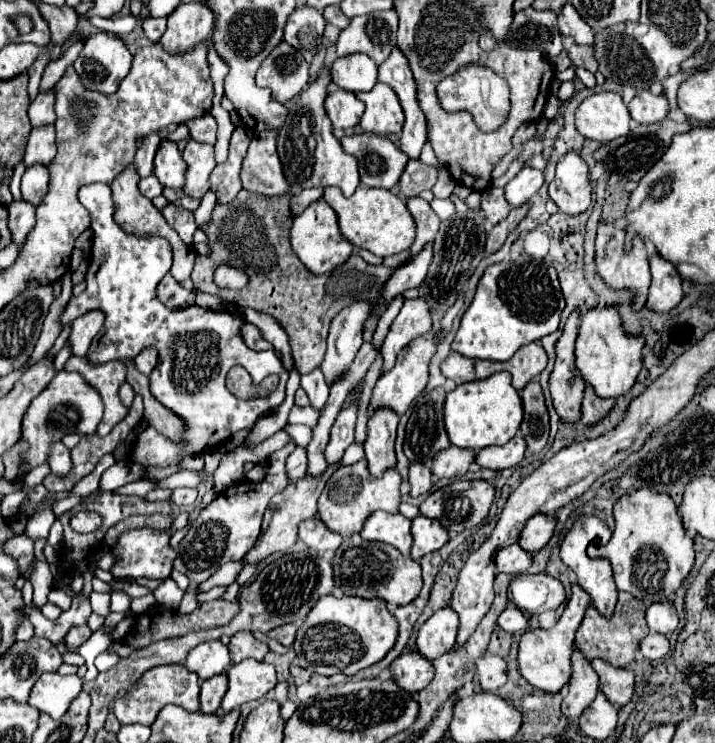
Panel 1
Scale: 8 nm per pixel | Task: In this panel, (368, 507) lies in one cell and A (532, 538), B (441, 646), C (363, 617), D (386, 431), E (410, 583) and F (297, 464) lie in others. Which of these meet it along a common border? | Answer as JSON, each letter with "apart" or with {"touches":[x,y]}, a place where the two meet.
{"A":"apart","B":"apart","C":"apart","D":{"touches":[370,471]},"E":{"touches":[350,535]},"F":"apart"}

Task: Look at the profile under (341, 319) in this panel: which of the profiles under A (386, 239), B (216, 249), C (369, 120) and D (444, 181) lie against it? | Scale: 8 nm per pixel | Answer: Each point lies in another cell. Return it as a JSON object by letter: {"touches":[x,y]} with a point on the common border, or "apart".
{"A":"apart","B":{"touches":[332,319]},"C":"apart","D":"apart"}

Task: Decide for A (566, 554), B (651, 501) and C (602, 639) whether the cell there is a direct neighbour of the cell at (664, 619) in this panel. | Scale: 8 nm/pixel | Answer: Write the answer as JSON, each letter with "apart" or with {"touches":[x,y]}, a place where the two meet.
{"A":"apart","B":{"touches":[659,600]},"C":{"touches":[645,620]}}

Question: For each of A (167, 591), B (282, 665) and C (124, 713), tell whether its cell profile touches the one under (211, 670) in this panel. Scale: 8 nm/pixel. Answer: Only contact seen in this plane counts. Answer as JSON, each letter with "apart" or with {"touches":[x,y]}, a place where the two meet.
{"A":"apart","B":"apart","C":{"touches":[192,672]}}

